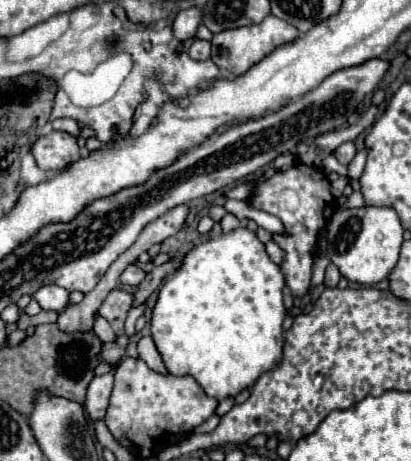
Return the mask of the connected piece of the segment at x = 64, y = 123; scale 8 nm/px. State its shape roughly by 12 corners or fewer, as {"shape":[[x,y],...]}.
{"shape":[[58,118],[52,122],[54,130],[66,130],[80,136],[76,120]]}

